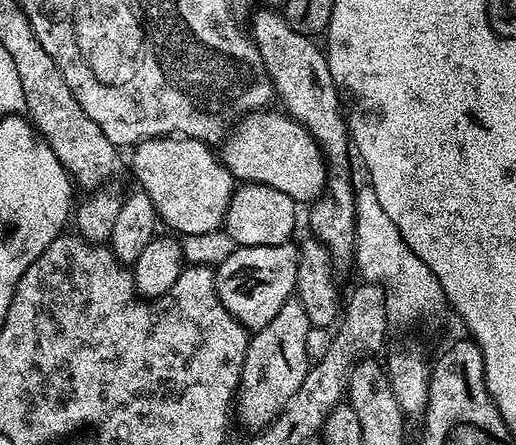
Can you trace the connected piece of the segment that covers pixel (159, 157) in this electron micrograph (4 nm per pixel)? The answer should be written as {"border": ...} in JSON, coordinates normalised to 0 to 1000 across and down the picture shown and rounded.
{"border":[[[359,308],[281,312],[258,333],[252,375],[267,400],[266,418],[287,434],[308,494],[347,530],[411,524],[436,503],[457,404],[428,355],[407,339],[409,324]]]}

